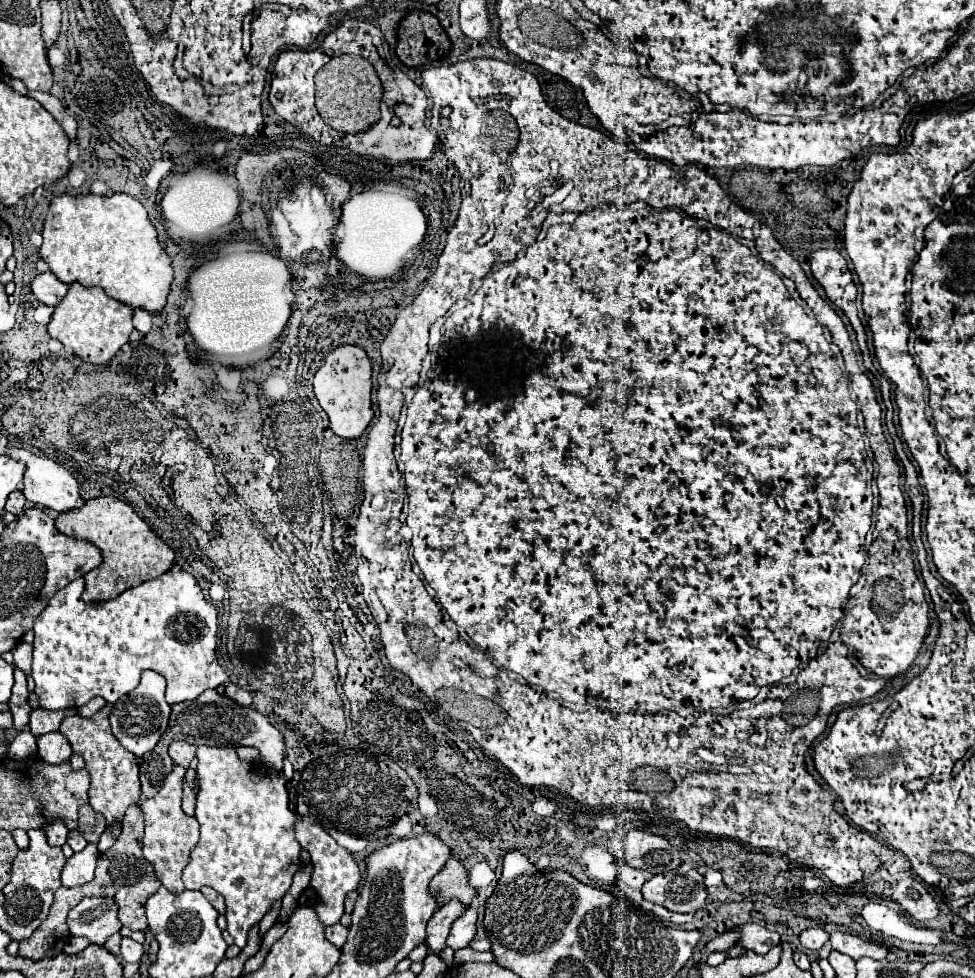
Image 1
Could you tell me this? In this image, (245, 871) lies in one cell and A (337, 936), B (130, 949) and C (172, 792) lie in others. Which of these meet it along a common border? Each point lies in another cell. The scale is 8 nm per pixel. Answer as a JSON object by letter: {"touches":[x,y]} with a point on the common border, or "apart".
{"A":"apart","B":"apart","C":{"touches":[189,852]}}

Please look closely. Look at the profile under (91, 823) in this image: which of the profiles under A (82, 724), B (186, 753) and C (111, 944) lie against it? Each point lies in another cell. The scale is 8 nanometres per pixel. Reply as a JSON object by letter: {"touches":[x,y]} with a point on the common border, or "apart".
{"A":{"touches":[99,813]},"B":"apart","C":"apart"}

